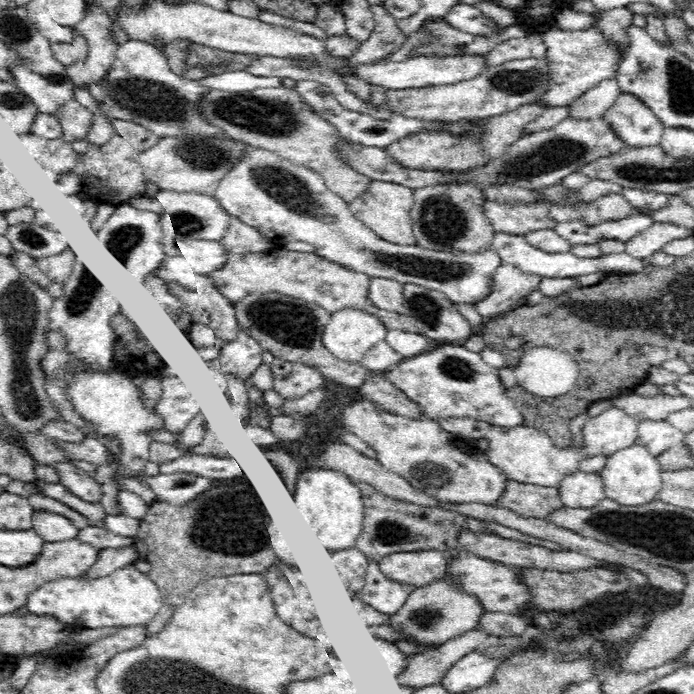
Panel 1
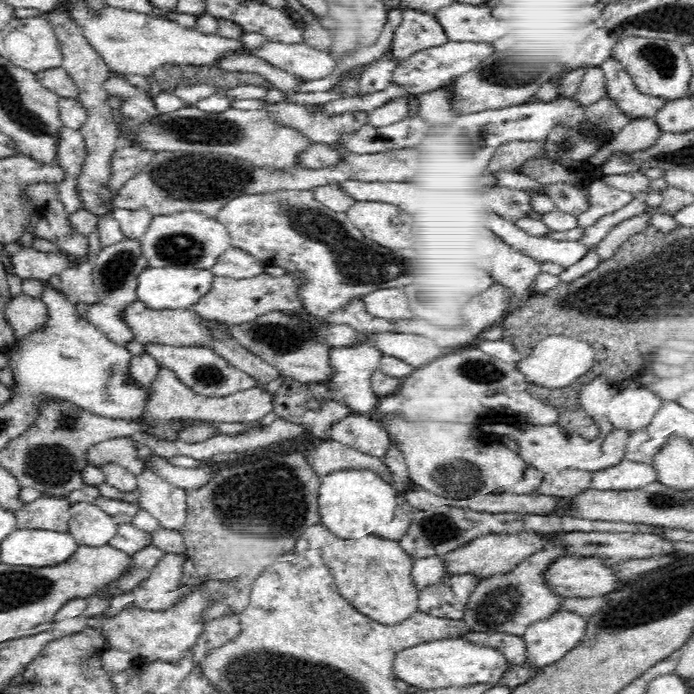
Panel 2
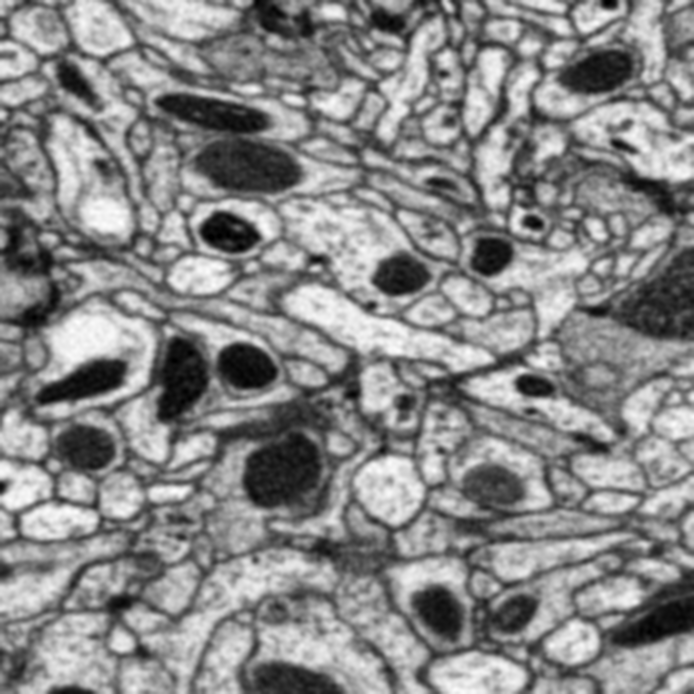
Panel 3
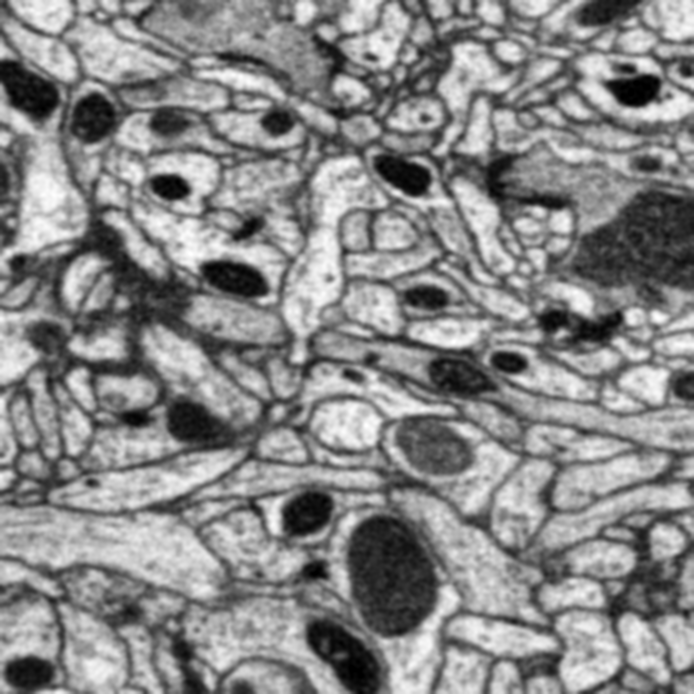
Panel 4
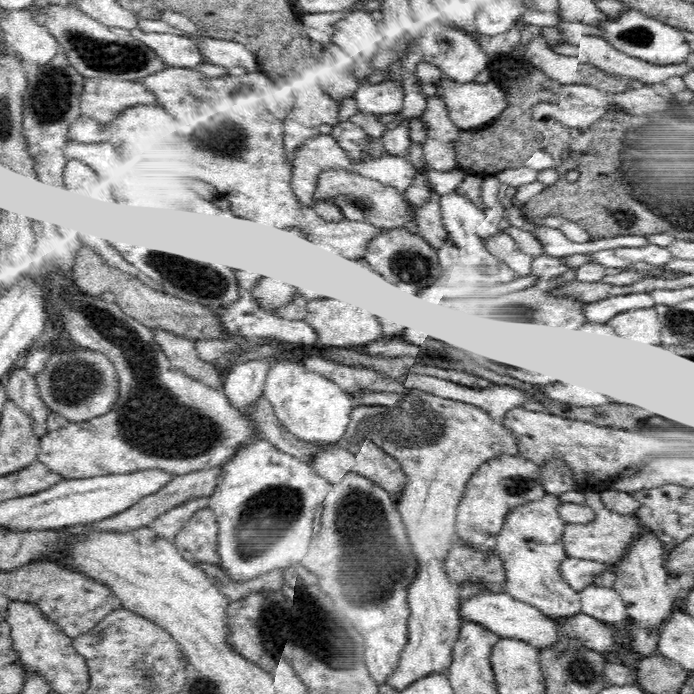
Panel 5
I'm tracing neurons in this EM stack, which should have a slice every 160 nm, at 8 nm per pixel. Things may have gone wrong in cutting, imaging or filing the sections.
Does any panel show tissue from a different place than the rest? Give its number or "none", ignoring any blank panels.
none

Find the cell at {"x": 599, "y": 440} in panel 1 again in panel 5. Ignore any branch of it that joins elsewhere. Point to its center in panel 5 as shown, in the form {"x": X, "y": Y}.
{"x": 641, "y": 328}

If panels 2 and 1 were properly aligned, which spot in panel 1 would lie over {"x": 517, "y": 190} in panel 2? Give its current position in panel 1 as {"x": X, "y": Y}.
{"x": 518, "y": 194}

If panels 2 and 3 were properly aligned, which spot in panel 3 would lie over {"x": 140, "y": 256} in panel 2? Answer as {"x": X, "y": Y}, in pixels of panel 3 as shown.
{"x": 190, "y": 242}

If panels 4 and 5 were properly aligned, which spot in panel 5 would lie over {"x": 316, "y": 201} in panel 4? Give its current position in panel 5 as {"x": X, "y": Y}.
{"x": 295, "y": 166}

